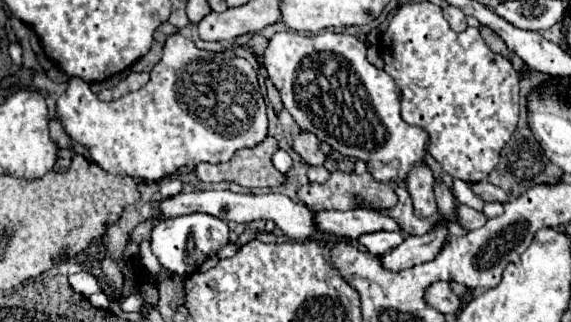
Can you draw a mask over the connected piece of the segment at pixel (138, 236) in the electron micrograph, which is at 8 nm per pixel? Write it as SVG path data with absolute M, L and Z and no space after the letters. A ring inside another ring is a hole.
M152 215L152 217L144 219L142 223L138 223L138 225L132 229L132 233L130 233L130 237L128 237L128 243L140 245L142 241L150 241L150 231L152 231L158 223L162 223L162 221L166 221L164 215Z

